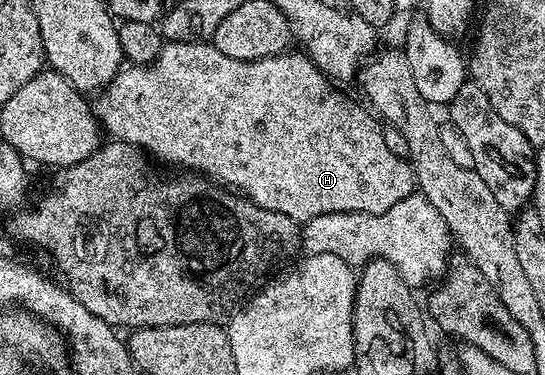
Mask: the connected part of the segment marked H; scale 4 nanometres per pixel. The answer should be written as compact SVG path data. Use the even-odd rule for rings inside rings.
M171 41L162 44L159 55L149 65L122 68L113 78L113 82L92 98L91 104L102 130L112 140L121 141L124 145L135 145L150 158L158 157L169 165L182 165L185 168L182 170L192 171L222 187L228 187L232 192L253 201L259 207L267 207L267 211L279 211L279 215L287 215L298 223L310 221L315 219L315 215L324 213L382 213L395 207L399 199L408 197L414 192L413 166L406 158L391 155L391 150L387 148L387 143L381 134L382 122L364 104L356 105L351 98L344 97L336 88L340 89L326 77L325 72L308 55L301 51L298 53L286 51L273 57L244 61L228 58L212 43Z

